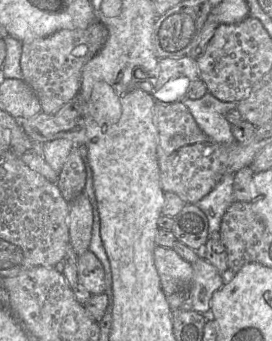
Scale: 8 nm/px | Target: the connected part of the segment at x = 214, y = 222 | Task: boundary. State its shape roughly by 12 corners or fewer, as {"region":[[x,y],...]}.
{"region":[[226,174],[195,205],[208,219],[210,234],[234,203],[234,174]]}

